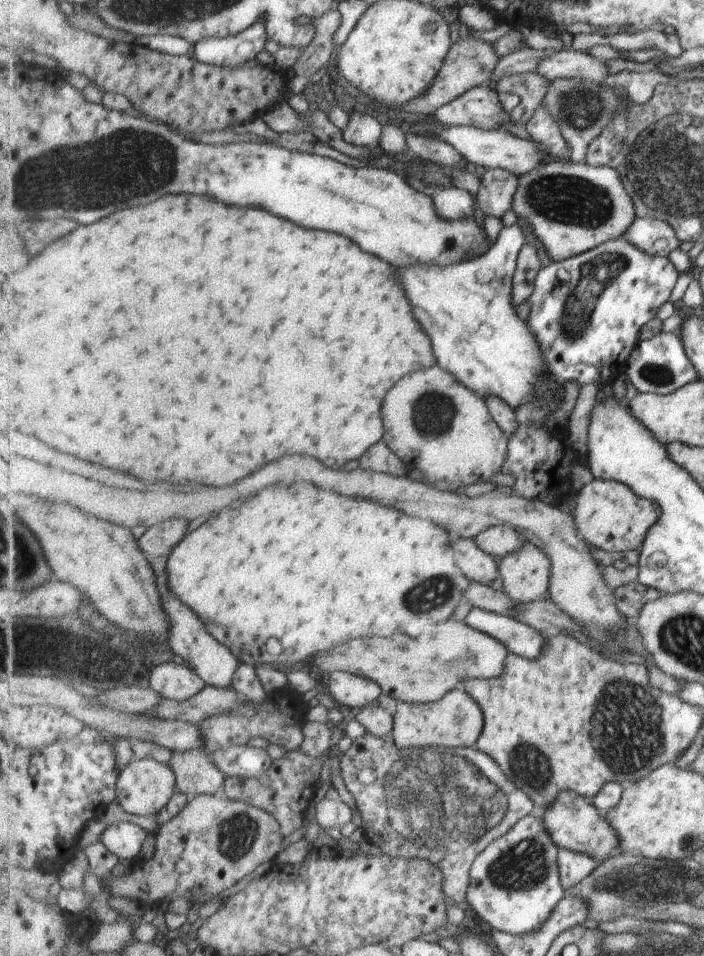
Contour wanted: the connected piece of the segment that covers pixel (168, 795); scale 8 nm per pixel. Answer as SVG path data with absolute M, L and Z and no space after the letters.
M132 758L120 772L117 783L117 801L125 812L139 816L155 816L173 798L177 791L176 784L176 774L169 765L155 759Z

